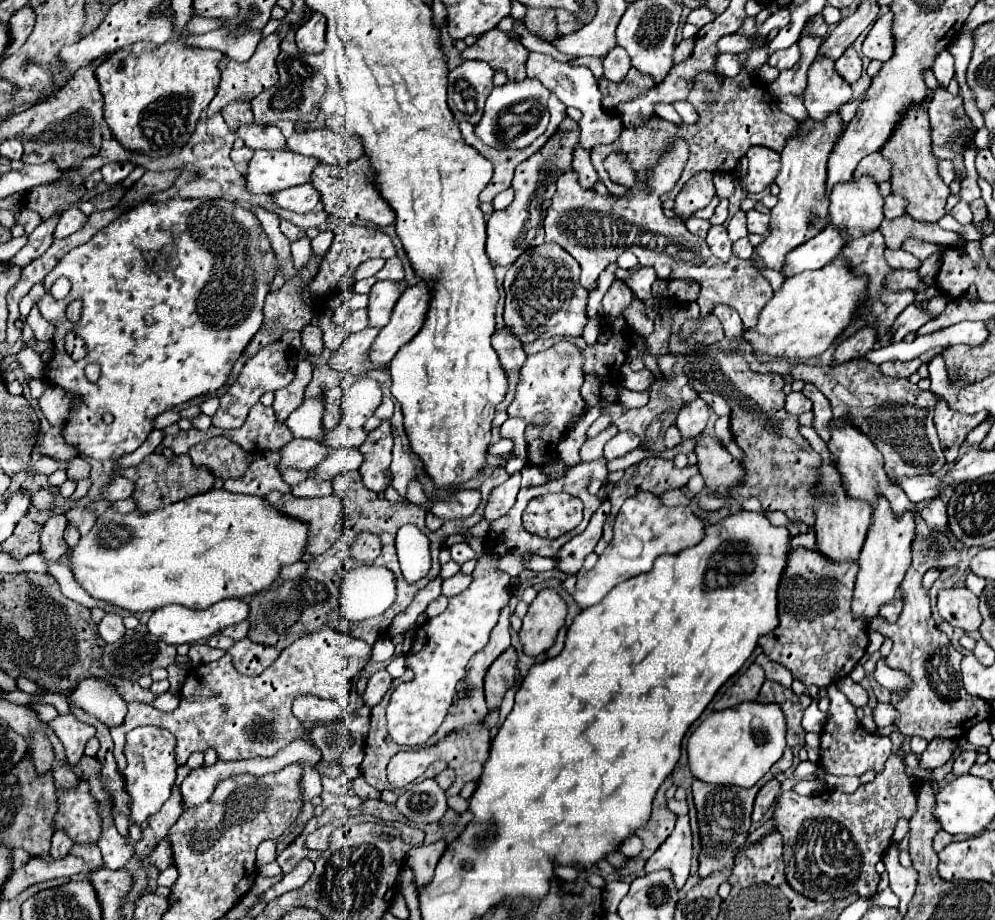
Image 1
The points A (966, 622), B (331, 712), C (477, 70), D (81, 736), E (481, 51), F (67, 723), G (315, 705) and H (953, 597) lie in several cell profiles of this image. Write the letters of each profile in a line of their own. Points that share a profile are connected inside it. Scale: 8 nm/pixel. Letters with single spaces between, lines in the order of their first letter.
A H
B G
C
D F
E

